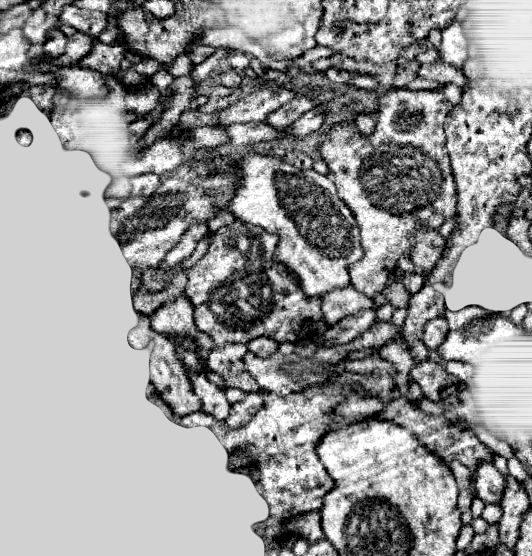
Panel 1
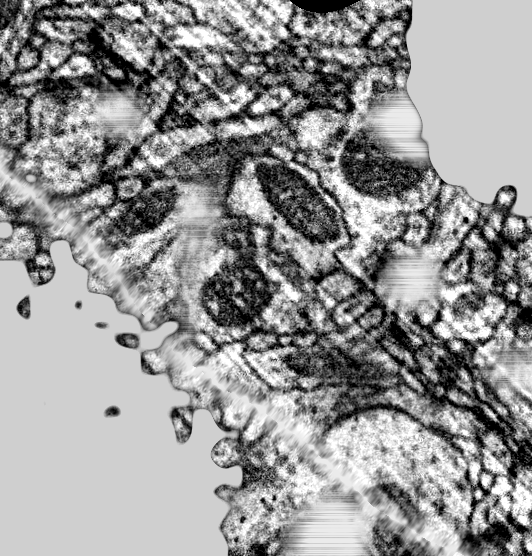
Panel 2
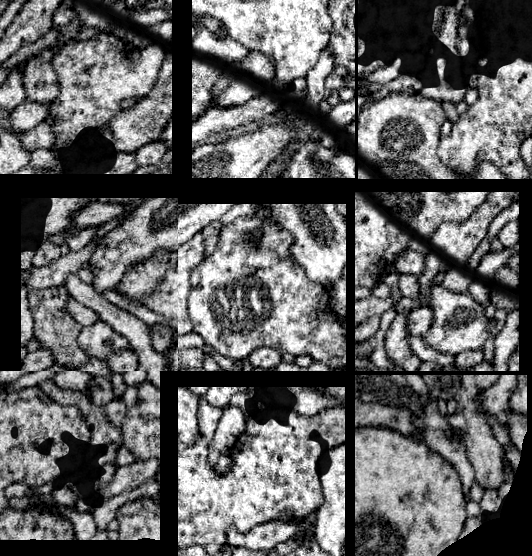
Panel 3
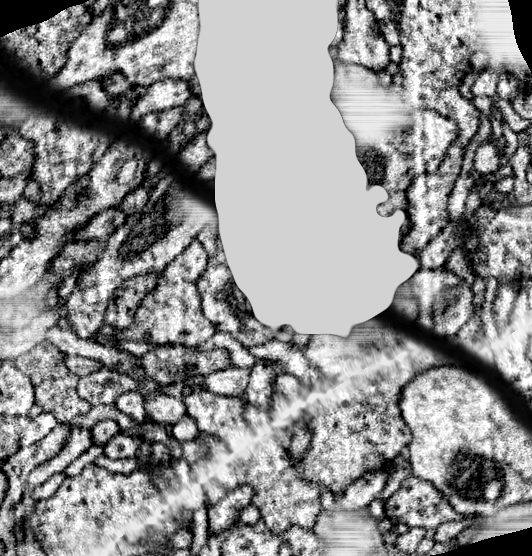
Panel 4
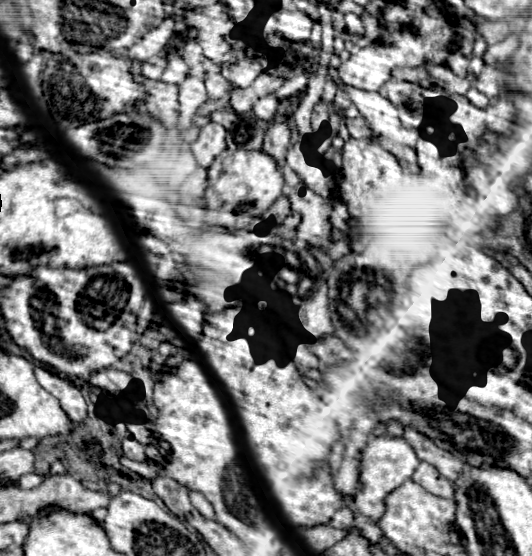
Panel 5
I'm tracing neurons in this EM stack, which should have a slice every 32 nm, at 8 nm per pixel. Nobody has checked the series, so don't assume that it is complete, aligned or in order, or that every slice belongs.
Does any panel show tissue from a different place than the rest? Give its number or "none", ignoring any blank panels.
5

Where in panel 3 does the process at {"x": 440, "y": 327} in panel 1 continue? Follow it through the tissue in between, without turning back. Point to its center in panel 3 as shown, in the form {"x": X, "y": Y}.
{"x": 421, "y": 319}

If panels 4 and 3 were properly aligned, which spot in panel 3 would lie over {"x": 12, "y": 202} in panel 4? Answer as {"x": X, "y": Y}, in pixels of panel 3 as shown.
{"x": 33, "y": 124}

